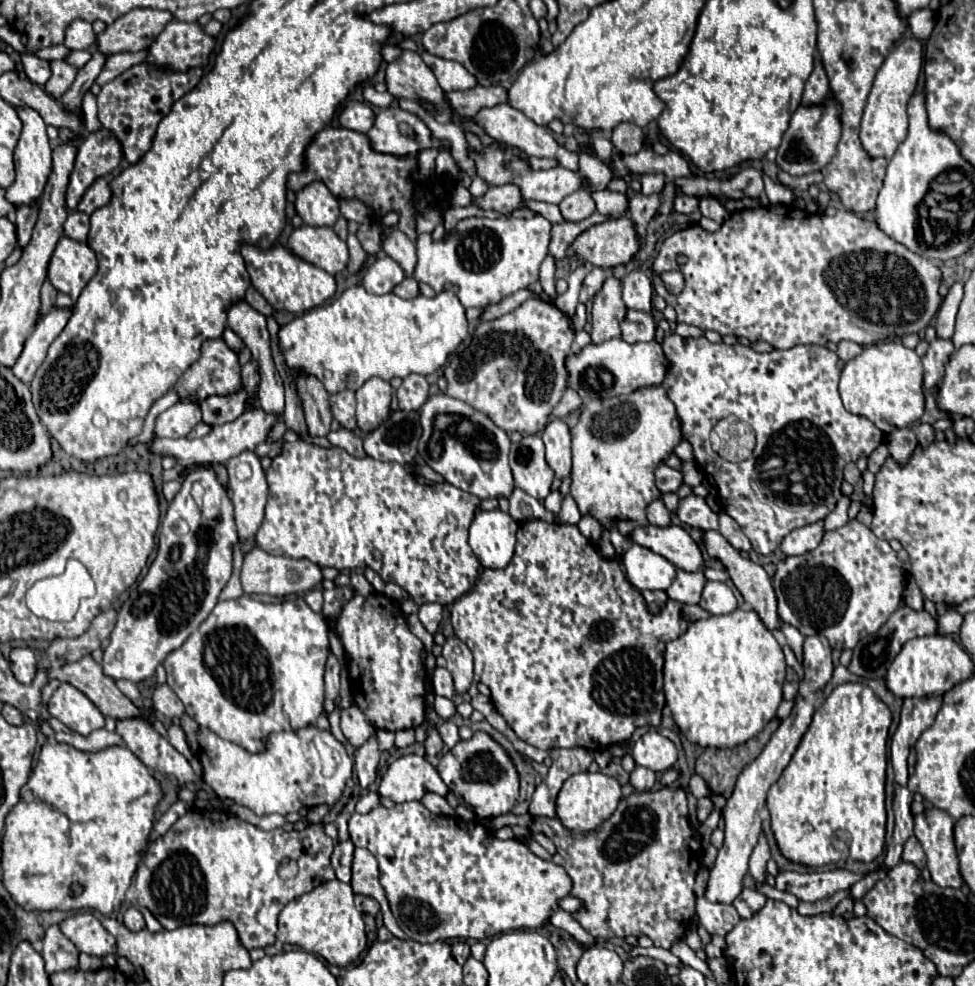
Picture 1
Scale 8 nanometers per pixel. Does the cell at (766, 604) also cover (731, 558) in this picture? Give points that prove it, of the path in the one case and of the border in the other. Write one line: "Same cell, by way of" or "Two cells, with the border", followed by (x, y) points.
Same cell, by way of (769, 598)

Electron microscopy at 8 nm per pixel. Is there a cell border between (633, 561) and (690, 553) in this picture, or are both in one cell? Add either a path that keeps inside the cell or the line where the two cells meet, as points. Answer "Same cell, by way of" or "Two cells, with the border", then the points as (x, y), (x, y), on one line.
Two cells, with the border (633, 543), (649, 548), (652, 552), (664, 556), (677, 569)

